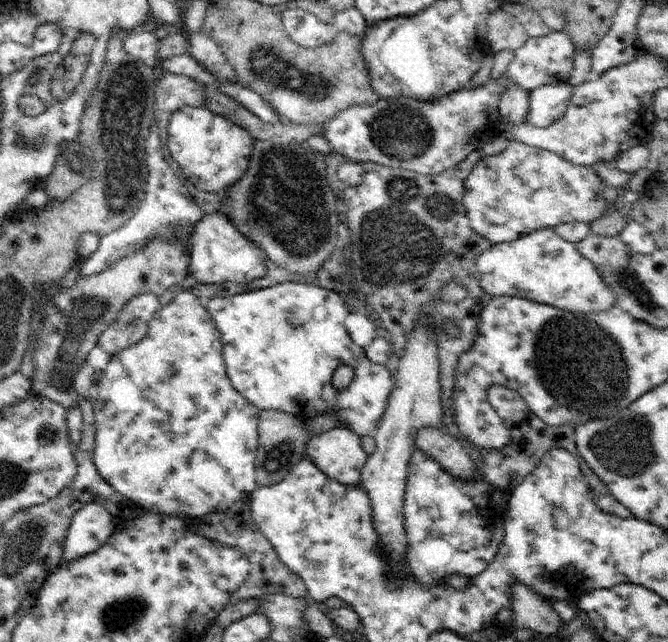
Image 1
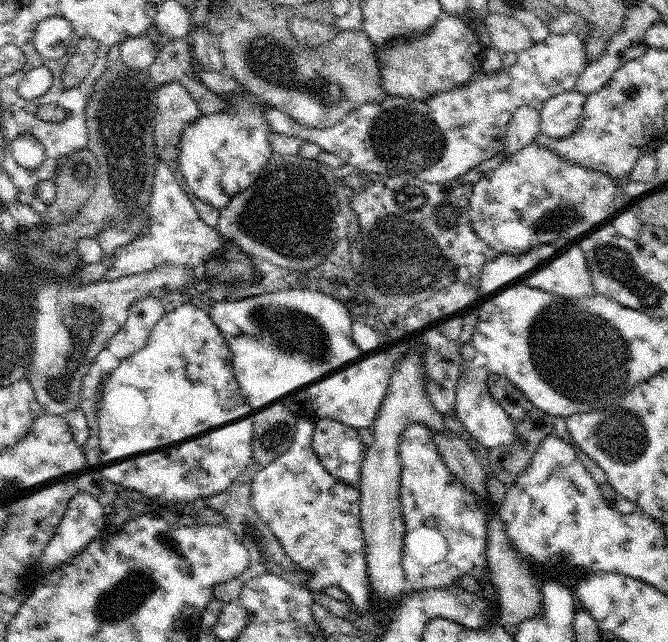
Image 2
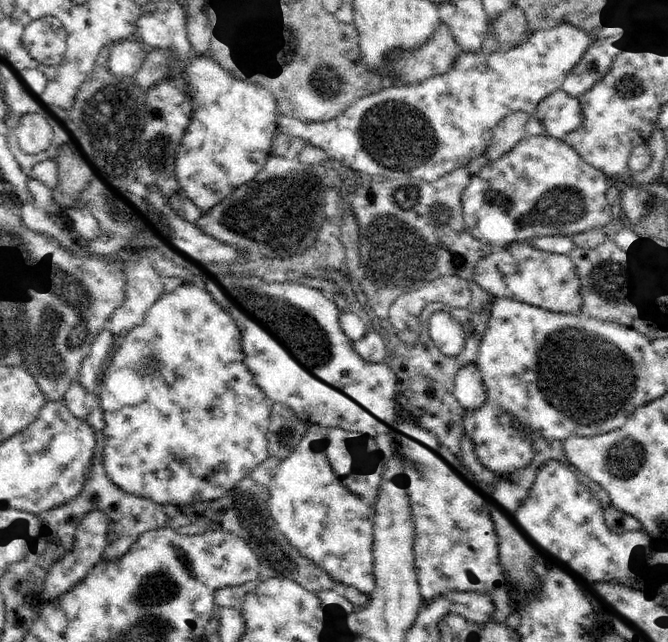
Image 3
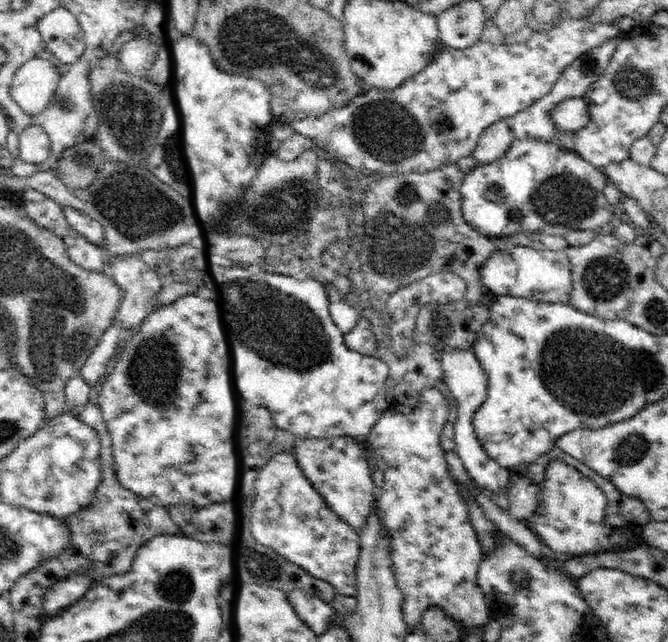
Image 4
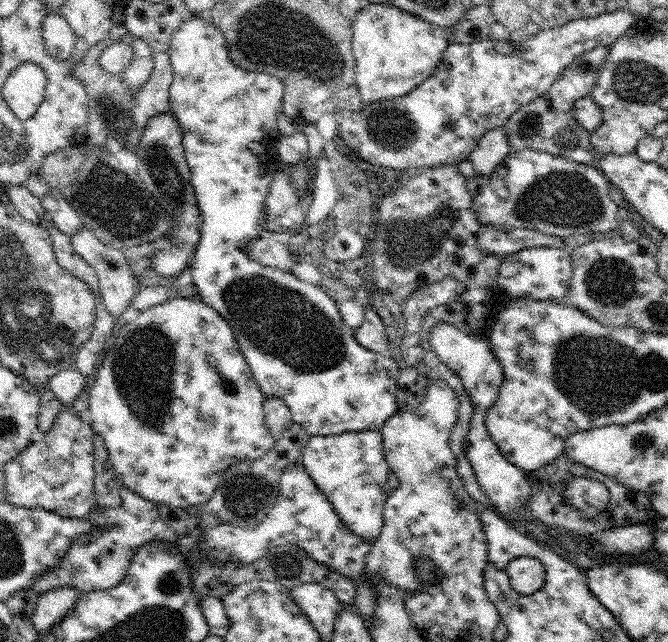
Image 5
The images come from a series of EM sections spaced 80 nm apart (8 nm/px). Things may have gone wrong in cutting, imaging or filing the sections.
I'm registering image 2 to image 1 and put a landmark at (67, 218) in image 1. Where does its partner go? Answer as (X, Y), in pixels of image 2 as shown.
(73, 231)

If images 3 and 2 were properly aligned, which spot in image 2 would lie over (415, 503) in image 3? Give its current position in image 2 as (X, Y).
(402, 501)

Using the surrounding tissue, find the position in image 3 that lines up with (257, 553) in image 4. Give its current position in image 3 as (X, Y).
(278, 546)

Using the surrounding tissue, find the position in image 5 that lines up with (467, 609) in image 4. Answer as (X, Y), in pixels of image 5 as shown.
(474, 608)

